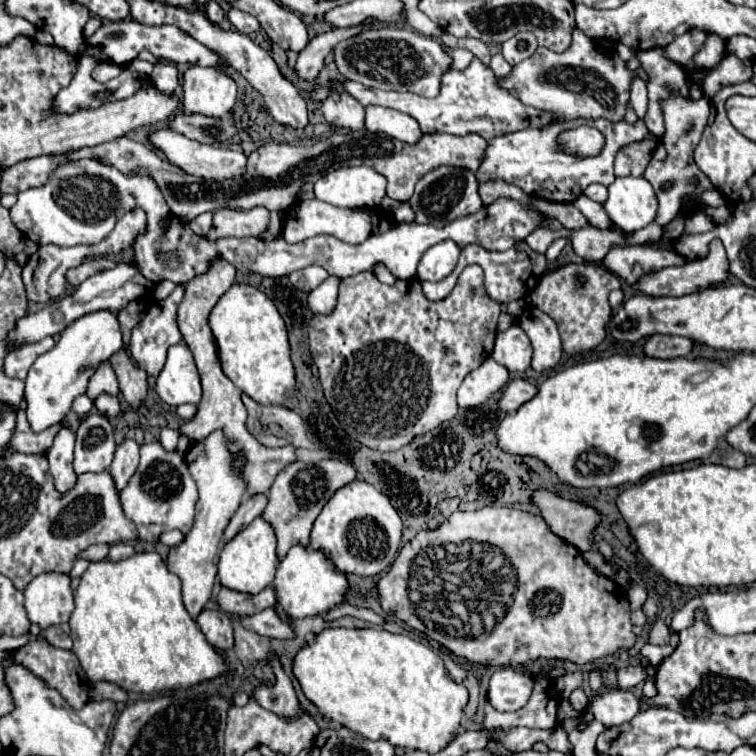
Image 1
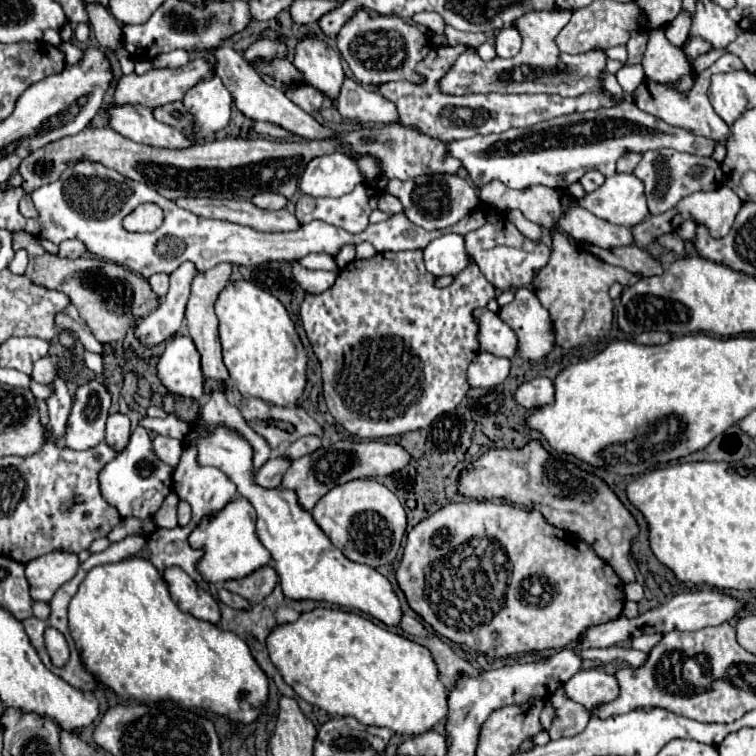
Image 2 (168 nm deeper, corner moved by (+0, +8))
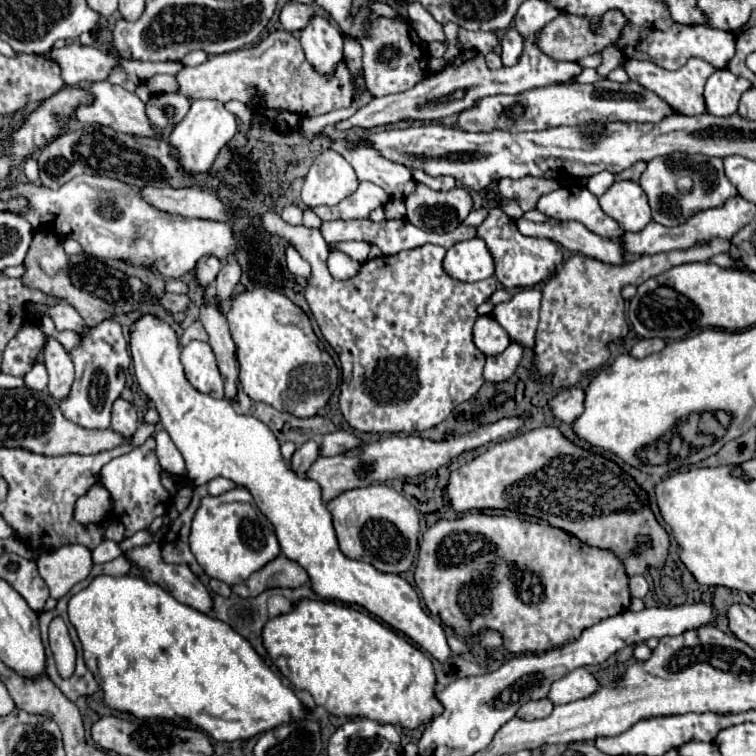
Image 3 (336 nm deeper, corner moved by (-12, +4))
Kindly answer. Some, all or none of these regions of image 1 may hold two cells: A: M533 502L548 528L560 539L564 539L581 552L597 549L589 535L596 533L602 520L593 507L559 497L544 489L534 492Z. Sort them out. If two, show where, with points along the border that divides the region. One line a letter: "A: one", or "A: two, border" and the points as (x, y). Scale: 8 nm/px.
A: one

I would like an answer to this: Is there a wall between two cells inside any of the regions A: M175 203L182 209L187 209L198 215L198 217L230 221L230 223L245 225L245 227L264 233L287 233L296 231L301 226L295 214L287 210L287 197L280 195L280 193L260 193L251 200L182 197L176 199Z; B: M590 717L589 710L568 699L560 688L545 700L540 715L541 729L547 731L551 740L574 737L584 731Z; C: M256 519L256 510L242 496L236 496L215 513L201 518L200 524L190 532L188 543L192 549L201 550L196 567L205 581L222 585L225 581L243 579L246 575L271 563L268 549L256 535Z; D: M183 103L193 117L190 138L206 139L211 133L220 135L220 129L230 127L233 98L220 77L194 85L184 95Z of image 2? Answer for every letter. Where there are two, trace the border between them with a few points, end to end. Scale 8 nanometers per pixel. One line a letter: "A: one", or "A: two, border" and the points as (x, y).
A: two, border (250, 201), (261, 208), (286, 208)
B: two, border (549, 699), (554, 707), (554, 718), (547, 731)
C: one
D: one

